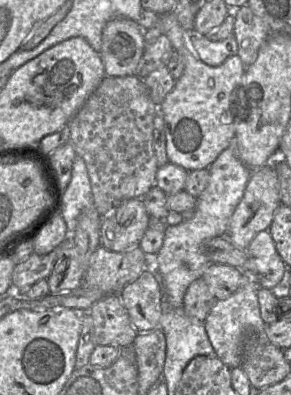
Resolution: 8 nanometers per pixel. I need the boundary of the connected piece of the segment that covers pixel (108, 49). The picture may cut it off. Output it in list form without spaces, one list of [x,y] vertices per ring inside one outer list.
[[[115,18],[106,23],[99,52],[106,76],[136,75],[144,52],[145,30],[138,22],[127,18]]]

